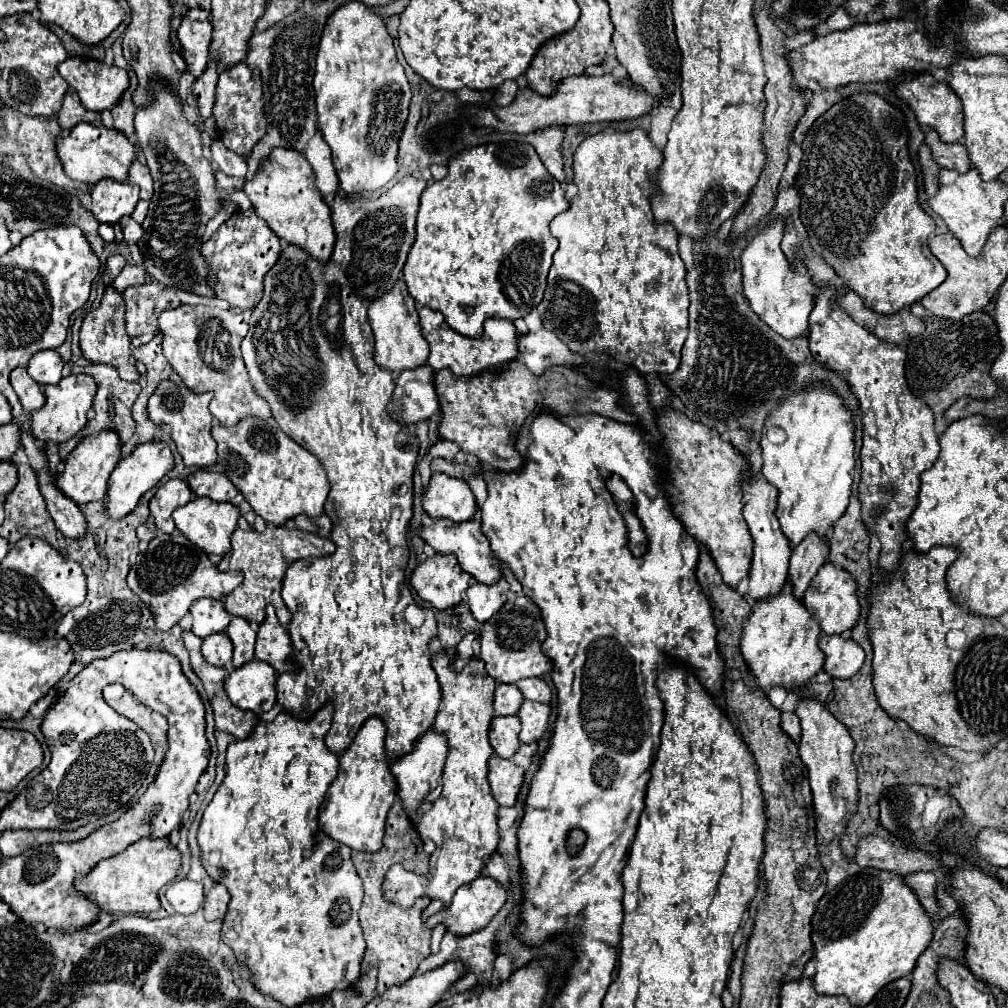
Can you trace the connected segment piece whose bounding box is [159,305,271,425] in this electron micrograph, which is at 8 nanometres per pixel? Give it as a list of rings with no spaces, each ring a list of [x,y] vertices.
[[[181,305],[171,311],[163,311],[159,317],[159,329],[163,333],[163,355],[171,363],[171,367],[177,371],[181,381],[195,393],[213,391],[215,397],[211,399],[209,411],[223,423],[223,425],[235,425],[243,417],[271,417],[271,411],[267,407],[267,401],[257,395],[255,387],[251,387],[243,357],[241,357],[241,341],[247,335],[247,321],[237,309],[219,309],[219,307],[207,307],[207,305]]]

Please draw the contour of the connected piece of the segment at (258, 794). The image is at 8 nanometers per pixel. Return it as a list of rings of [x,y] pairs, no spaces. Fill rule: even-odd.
[[[325,703],[313,717],[309,719],[295,719],[289,711],[281,711],[275,721],[267,723],[267,721],[259,721],[255,725],[255,731],[243,739],[243,741],[233,741],[227,747],[227,777],[221,783],[221,787],[217,789],[217,793],[213,795],[213,801],[209,803],[209,807],[203,813],[201,825],[199,825],[199,833],[197,833],[197,841],[203,853],[203,867],[207,869],[207,873],[223,883],[229,893],[231,893],[231,903],[229,903],[229,911],[225,915],[223,921],[223,931],[221,931],[221,939],[235,951],[239,963],[243,963],[245,967],[251,969],[253,977],[251,981],[265,993],[271,995],[273,999],[281,1001],[283,1005],[299,1005],[303,1001],[309,999],[317,999],[321,1001],[327,993],[331,993],[333,989],[347,989],[351,983],[355,983],[359,979],[359,963],[365,951],[365,939],[359,927],[359,907],[363,903],[363,883],[355,871],[353,859],[351,859],[351,849],[343,843],[337,843],[335,839],[329,839],[329,835],[319,829],[319,807],[325,799],[327,787],[331,785],[331,781],[337,777],[339,771],[339,755],[329,751],[325,745],[325,735],[331,727],[331,719],[333,719],[333,703]],[[305,851],[311,851],[309,857],[305,857]]]

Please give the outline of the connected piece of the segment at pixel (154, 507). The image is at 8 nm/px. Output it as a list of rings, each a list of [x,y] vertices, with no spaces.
[[[171,479],[165,485],[161,485],[157,489],[157,493],[153,495],[153,499],[149,501],[149,509],[151,509],[151,515],[155,519],[155,525],[161,531],[171,533],[175,529],[171,513],[179,505],[185,505],[189,501],[191,501],[191,489],[183,479]]]

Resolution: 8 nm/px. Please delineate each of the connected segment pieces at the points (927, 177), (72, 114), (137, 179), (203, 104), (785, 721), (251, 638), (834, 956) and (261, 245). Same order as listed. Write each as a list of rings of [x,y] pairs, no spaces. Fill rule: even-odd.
[[[927,145],[919,147],[919,161],[921,161],[921,167],[923,167],[925,191],[927,191],[929,197],[935,197],[937,191],[939,191],[939,171],[941,171],[941,167],[931,157],[931,149]]]
[[[67,91],[65,93],[65,99],[63,99],[63,107],[61,111],[57,113],[57,121],[61,125],[61,129],[69,131],[71,127],[75,127],[77,123],[85,121],[85,123],[91,123],[91,125],[103,125],[101,123],[101,115],[97,111],[89,111],[81,105],[79,101],[79,95],[75,91]]]
[[[139,161],[131,163],[129,181],[137,183],[141,187],[141,199],[151,199],[151,195],[153,195],[153,179],[151,179],[151,173],[147,171],[147,167],[143,163],[139,163]]]
[[[211,59],[207,69],[203,71],[203,75],[199,79],[195,79],[193,83],[193,95],[197,97],[199,103],[199,113],[201,119],[205,121],[211,115],[213,103],[215,103],[215,85],[217,85],[217,61]]]
[[[789,711],[781,713],[781,727],[795,743],[799,743],[799,739],[801,739],[801,723],[799,723],[799,717],[795,713],[789,713]]]
[[[233,617],[229,627],[225,629],[225,633],[231,637],[235,651],[233,651],[233,667],[239,667],[247,661],[253,659],[253,649],[255,649],[255,629],[251,627],[251,623],[247,619],[241,617]]]
[[[857,869],[849,873],[833,891],[825,893],[817,903],[815,917],[811,921],[813,947],[817,957],[817,971],[813,987],[819,995],[847,995],[857,1007],[867,1005],[887,983],[905,977],[915,969],[919,955],[929,947],[933,939],[933,921],[923,909],[915,891],[905,883],[905,877],[879,869]]]
[[[253,209],[243,213],[233,213],[217,231],[215,235],[203,243],[201,253],[205,255],[207,263],[213,269],[211,287],[215,289],[219,299],[229,301],[231,307],[239,309],[253,309],[263,293],[263,277],[275,265],[281,253],[281,239],[255,215]]]

